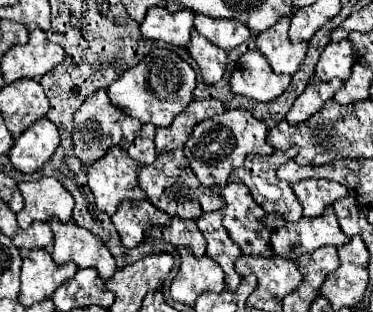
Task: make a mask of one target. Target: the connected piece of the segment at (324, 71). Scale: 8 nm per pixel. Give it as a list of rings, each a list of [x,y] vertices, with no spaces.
[[[340,41],[340,43],[328,43],[324,51],[320,53],[318,65],[316,65],[316,77],[320,81],[330,81],[334,77],[346,81],[350,77],[350,69],[356,63],[354,59],[354,45],[352,41]]]

